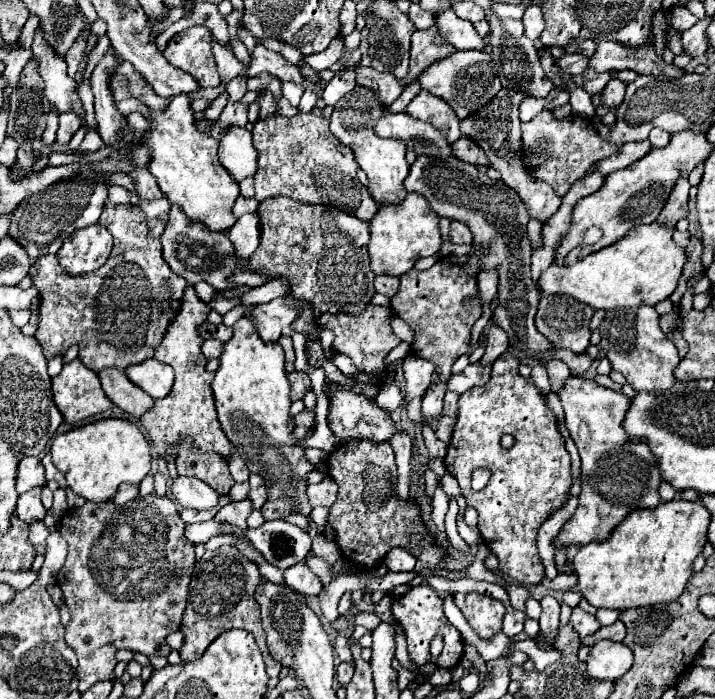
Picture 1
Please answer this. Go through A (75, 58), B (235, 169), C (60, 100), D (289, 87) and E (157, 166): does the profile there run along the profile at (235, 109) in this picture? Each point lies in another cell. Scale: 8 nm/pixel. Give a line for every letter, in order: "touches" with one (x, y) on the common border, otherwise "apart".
A: apart
B: touches (227, 126)
C: apart
D: apart
E: touches (211, 136)

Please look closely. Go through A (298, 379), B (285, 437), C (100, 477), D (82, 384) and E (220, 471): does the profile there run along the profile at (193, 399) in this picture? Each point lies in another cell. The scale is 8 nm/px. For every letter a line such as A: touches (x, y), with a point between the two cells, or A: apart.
A: apart
B: touches (216, 413)
C: touches (149, 441)
D: apart
E: touches (198, 448)

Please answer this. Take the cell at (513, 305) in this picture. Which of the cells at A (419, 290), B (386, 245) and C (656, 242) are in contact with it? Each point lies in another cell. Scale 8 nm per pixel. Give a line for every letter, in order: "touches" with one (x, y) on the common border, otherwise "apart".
A: touches (478, 259)
B: touches (427, 201)
C: touches (538, 289)

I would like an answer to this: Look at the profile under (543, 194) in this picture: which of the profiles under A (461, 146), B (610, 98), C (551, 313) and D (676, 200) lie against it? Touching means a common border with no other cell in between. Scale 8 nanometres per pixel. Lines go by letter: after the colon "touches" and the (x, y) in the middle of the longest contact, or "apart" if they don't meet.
A: touches (479, 147)
B: apart
C: apart
D: apart

